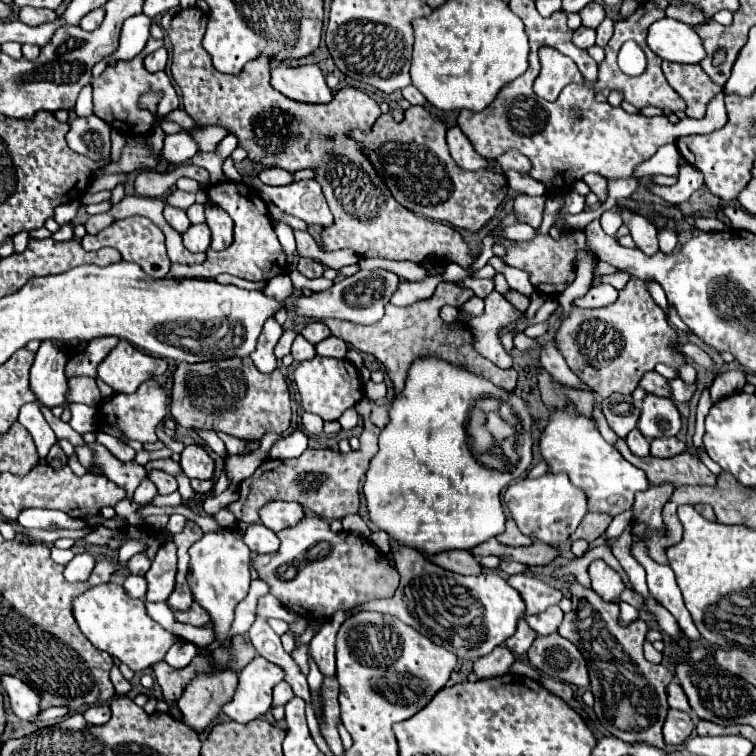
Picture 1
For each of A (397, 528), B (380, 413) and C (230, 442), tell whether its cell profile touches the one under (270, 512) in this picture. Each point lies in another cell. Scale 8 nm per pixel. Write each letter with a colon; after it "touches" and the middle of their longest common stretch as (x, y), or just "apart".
A: apart
B: touches (281, 500)
C: apart

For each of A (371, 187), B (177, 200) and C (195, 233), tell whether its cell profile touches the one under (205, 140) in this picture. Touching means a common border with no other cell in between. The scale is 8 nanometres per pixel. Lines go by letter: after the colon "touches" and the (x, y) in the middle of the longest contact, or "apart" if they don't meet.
A: touches (217, 124)
B: apart
C: apart

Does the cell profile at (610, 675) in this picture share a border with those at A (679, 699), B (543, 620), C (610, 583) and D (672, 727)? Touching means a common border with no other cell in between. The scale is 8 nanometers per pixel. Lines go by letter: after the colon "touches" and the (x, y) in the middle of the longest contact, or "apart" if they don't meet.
A: touches (667, 694)
B: touches (560, 623)
C: touches (600, 595)
D: touches (662, 727)

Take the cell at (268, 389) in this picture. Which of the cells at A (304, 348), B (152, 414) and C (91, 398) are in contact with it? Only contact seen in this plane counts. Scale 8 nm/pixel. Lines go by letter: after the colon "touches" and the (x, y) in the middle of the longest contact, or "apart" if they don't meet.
A: apart
B: touches (169, 407)
C: apart

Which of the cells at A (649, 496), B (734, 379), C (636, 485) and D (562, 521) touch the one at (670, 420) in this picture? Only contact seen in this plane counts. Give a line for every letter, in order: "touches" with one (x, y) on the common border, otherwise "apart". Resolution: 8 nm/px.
A: apart
B: apart
C: apart
D: apart

